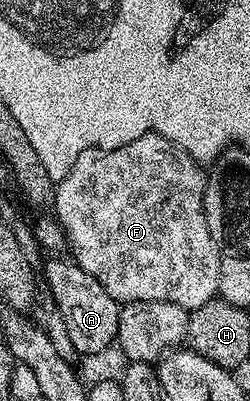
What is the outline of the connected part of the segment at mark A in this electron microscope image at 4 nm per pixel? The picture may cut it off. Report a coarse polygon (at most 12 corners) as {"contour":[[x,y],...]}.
{"contour":[[79,264],[45,266],[76,355],[118,339],[119,309]]}

